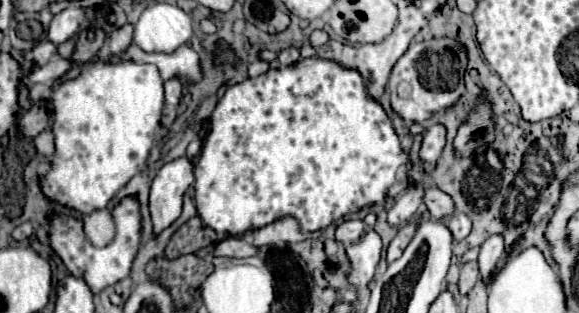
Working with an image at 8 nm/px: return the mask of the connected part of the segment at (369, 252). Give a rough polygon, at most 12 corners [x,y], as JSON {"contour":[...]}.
{"contour":[[371,229],[347,247],[349,283],[367,287],[381,257],[381,237]]}

